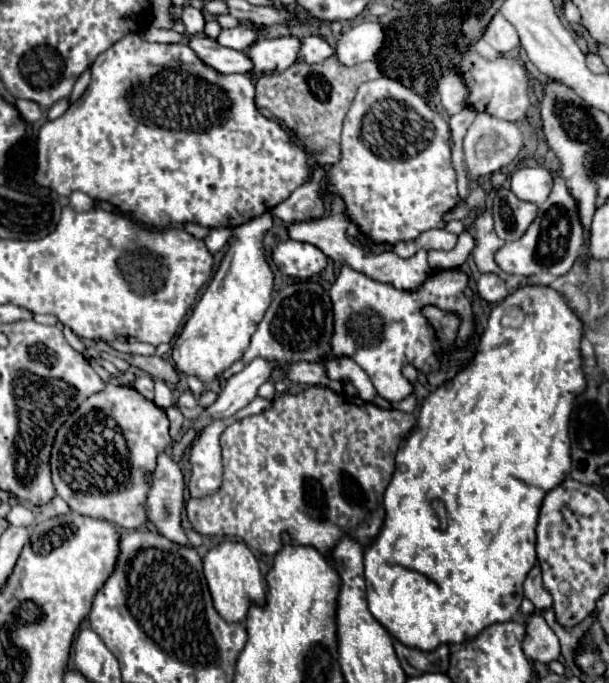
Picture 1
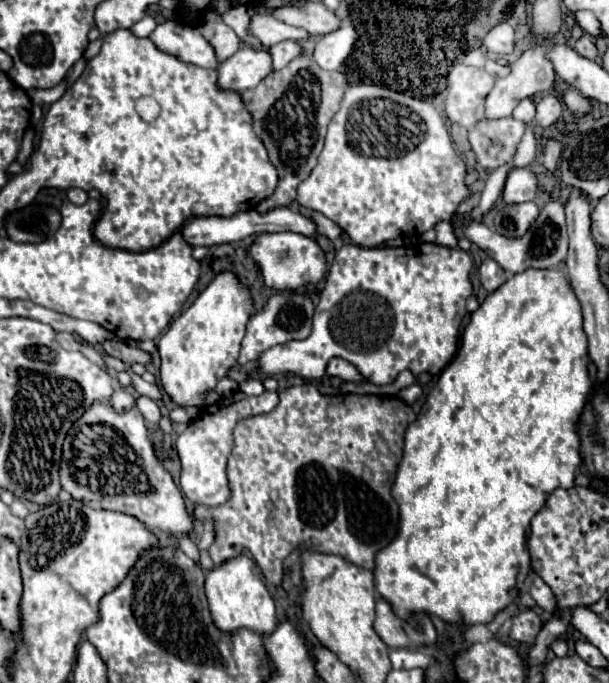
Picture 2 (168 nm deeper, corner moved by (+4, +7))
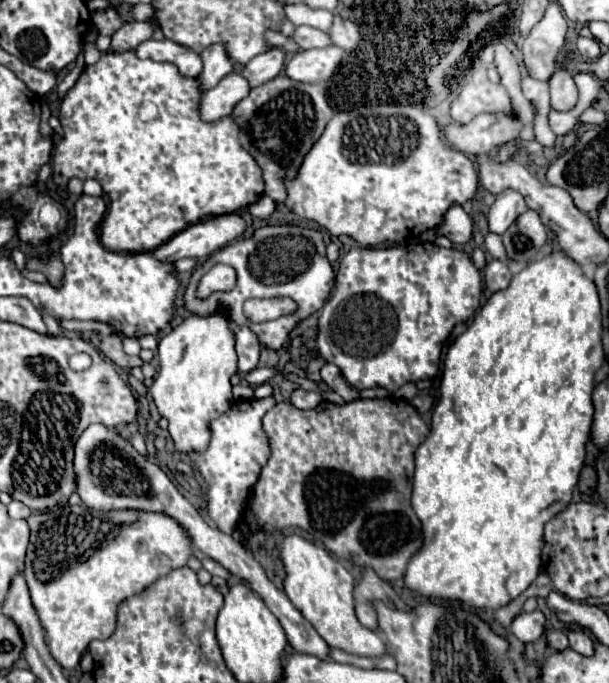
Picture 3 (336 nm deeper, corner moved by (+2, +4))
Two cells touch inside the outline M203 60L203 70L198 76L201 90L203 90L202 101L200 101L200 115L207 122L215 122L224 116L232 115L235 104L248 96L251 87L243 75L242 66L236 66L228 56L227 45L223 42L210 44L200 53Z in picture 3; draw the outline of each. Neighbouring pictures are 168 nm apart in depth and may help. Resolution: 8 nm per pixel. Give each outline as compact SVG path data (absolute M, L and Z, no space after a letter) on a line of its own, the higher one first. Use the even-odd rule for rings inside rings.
M223 42L210 44L200 53L200 57L203 60L203 70L197 79L203 91L217 86L226 74L236 68L235 63L228 56L227 45Z
M236 66L217 86L203 91L200 101L200 115L203 120L215 122L224 116L232 115L235 104L248 96L251 87L242 70L242 66Z

